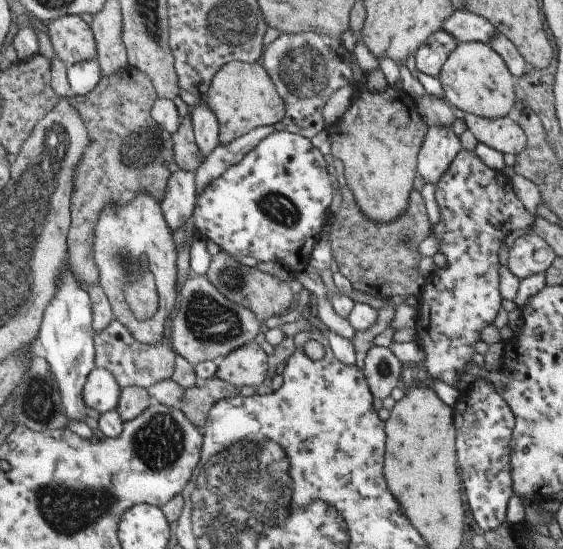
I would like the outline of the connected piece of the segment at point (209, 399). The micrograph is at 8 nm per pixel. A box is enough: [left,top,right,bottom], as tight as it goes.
[180,376,239,431]

